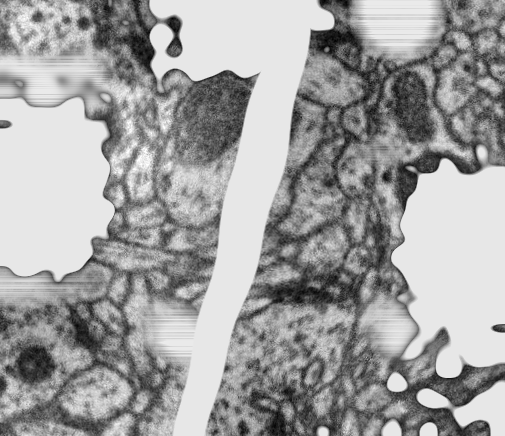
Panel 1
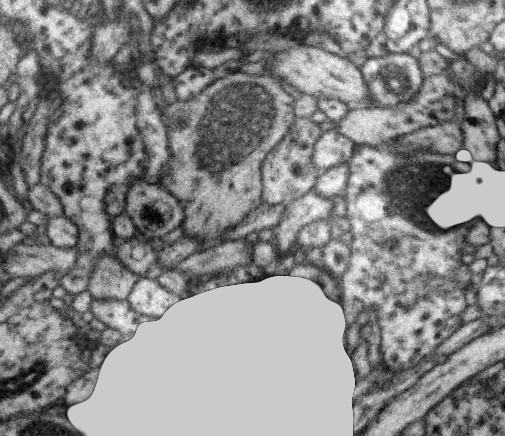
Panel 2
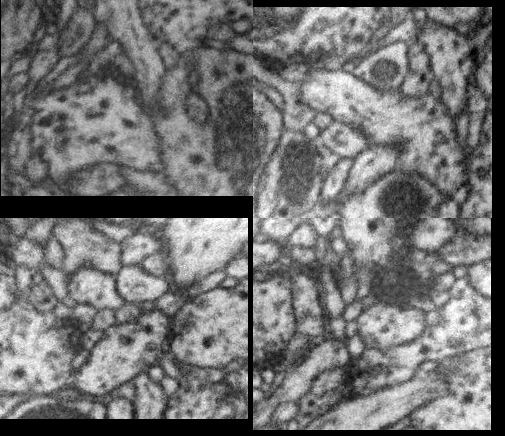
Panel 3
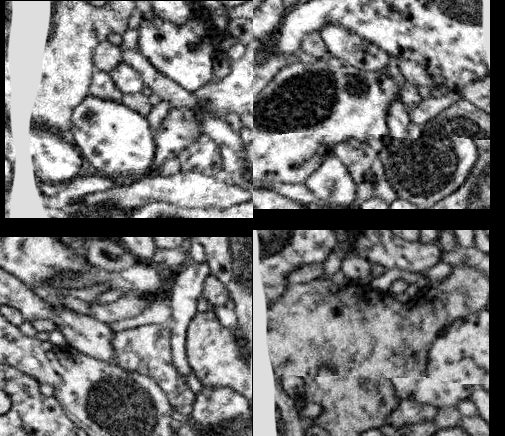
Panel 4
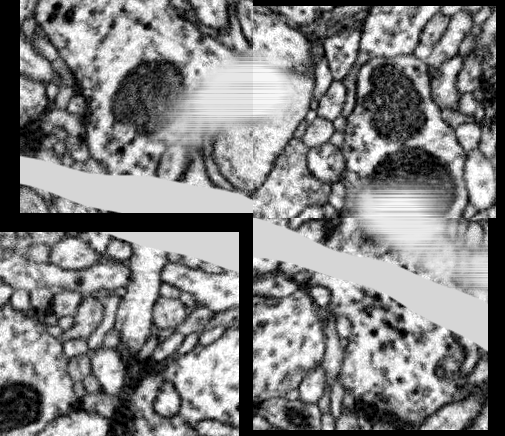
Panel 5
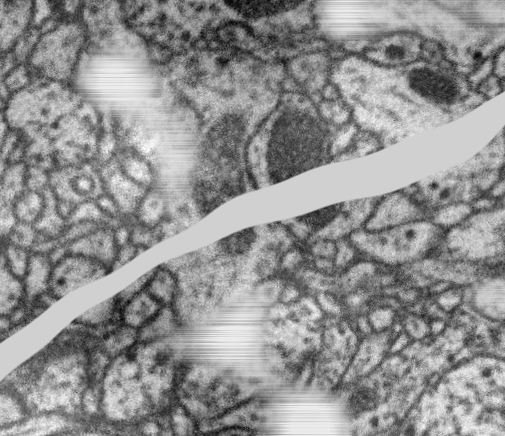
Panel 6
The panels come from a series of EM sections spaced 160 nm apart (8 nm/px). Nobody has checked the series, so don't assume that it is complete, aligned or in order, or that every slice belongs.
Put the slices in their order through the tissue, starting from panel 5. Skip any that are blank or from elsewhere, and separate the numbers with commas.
5, 1, 2, 3, 6, 4

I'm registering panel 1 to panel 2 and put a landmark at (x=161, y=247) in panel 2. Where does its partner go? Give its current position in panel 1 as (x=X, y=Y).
(x=139, y=243)

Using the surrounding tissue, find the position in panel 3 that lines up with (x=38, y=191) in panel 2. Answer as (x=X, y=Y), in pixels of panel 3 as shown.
(x=31, y=161)

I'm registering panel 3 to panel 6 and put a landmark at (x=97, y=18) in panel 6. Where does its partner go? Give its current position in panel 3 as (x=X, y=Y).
(x=102, y=9)

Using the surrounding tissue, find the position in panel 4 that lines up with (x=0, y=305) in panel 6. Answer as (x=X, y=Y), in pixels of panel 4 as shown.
(x=251, y=89)

